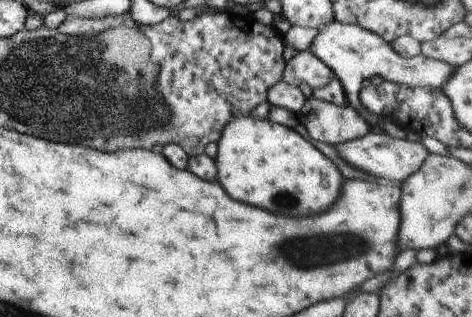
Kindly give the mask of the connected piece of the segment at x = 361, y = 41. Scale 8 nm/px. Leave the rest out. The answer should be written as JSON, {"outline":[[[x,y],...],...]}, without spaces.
{"outline":[[[334,20],[319,29],[320,32],[312,39],[307,50],[317,58],[320,58],[322,63],[333,71],[333,75],[341,83],[342,94],[345,95],[349,106],[354,108],[370,126],[373,126],[378,121],[378,114],[367,112],[363,108],[363,104],[361,104],[363,89],[360,85],[362,85],[364,79],[379,75],[383,80],[404,84],[415,89],[420,87],[438,88],[440,90],[446,85],[447,80],[450,79],[451,74],[455,71],[456,66],[424,57],[421,53],[409,58],[398,55],[391,48],[391,44],[386,43],[374,32],[357,25],[343,24]]]}

